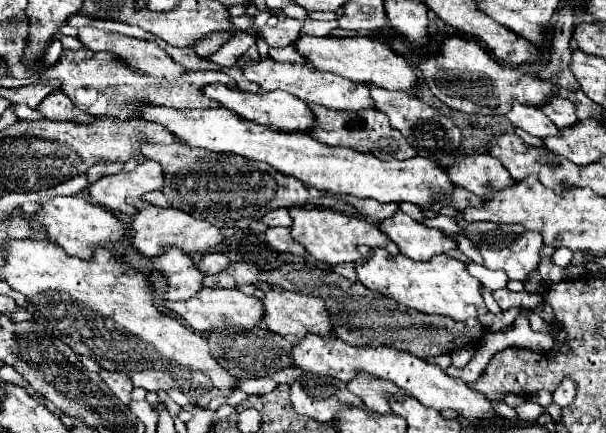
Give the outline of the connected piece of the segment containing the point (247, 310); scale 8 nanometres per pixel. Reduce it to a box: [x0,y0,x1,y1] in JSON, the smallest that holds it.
[164,288,264,332]

